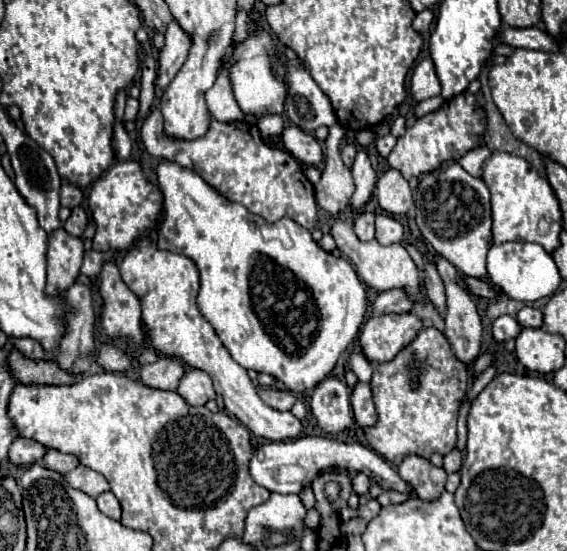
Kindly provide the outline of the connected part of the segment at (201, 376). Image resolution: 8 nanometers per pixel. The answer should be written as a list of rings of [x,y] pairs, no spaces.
[[[188,370],[184,374],[184,378],[180,380],[180,386],[176,390],[190,406],[202,406],[208,400],[216,398],[214,388],[212,388],[212,380],[206,372],[202,370]]]

